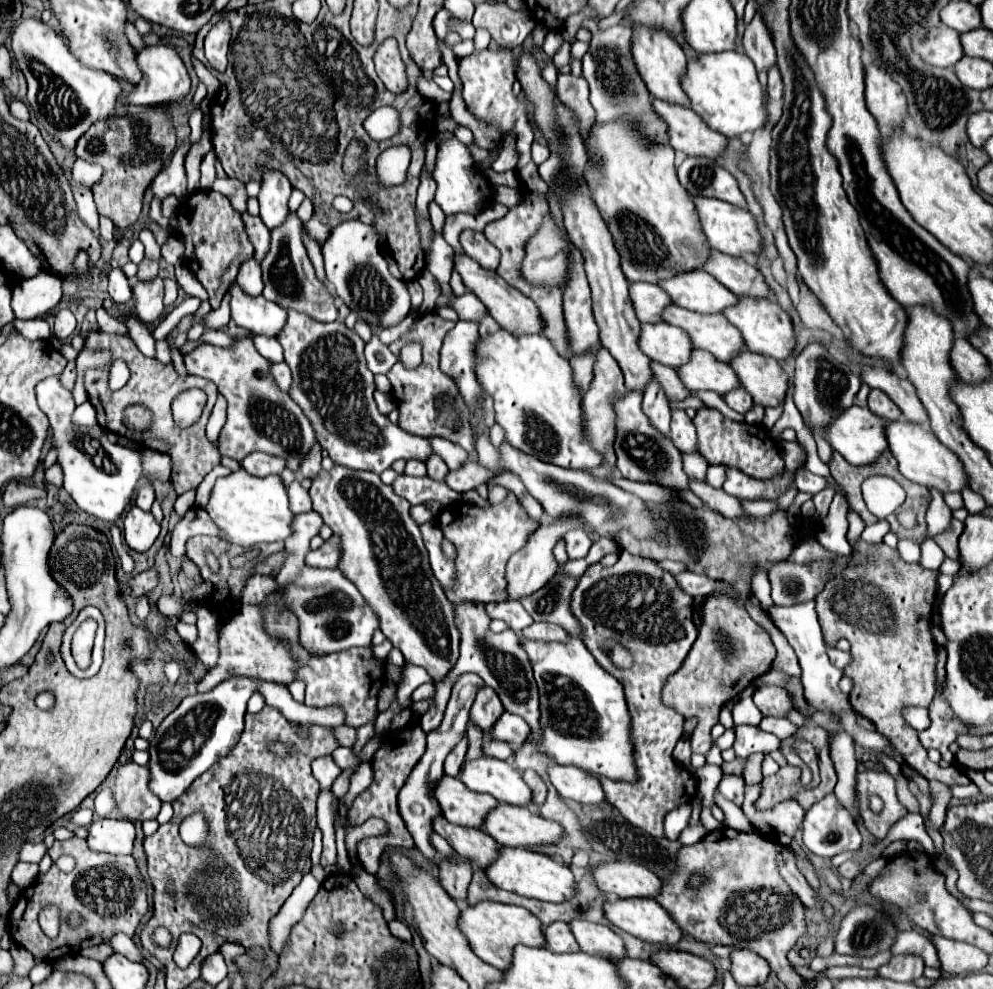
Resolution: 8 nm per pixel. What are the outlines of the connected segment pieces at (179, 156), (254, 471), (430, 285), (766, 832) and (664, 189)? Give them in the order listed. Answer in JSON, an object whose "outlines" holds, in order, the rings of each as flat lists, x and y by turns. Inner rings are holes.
{"outlines":[[[190,143,180,145,174,151,172,161,154,177,152,193,156,197,164,199,168,195,176,195,178,199,184,199,188,195,188,191,186,191,186,171,184,171,184,159,186,159,188,151,190,151]],[[250,453,240,461,240,467,244,471,248,471,250,475,256,475,256,477,282,473,284,465,286,463,280,461,280,457,274,457,274,455,268,455,268,453]],[[428,269,422,271,422,275,418,277,418,283,420,283,422,289,424,289,424,303,422,303,422,307,420,307,420,313,430,313,430,311,436,309,436,301,438,301,438,297,440,297,440,285,438,285,438,281,430,275]],[[746,785,746,795,744,795,744,803,742,803,742,811,748,817,748,821,752,823,752,827,766,839,770,841,788,841,784,845,790,845,790,841,794,839,794,833,798,831,798,827,802,825,804,819,804,809,800,807,798,801,790,799,790,801,782,801,778,803,774,809,770,811,754,811,754,789,750,785]],[[632,115,618,117,610,123,594,123,586,139,586,151,590,155,590,165,584,171,590,195,606,221,616,251,620,253,620,265,626,279,656,283,662,277,672,277,674,273,686,269,698,269,708,257,708,243,700,231,698,215,688,193,682,189,676,167,674,167,674,149,668,143,656,143,644,135,638,127,638,121]]]}

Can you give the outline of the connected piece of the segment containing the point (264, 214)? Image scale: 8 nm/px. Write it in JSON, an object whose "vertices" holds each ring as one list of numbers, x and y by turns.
{"vertices":[[262,169,258,201,260,201,260,217,268,229,274,229,274,225,282,225,284,217,290,213,288,209,290,191,292,185,284,173,276,169]]}

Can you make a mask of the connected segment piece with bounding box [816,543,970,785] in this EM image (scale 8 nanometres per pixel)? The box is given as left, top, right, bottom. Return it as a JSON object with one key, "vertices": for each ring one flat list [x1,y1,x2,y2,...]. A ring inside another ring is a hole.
{"vertices":[[886,543,878,545,866,545,868,549,874,547,876,561,866,561,866,553,860,551,856,557,856,563,850,569,844,569,842,575,830,579,824,587,824,591,816,597,816,613,820,617,824,643,836,643,838,639,848,639,852,643,852,661,846,665,844,675,852,679,852,691,850,691,850,705,852,709,870,719,878,733,886,735,892,745,902,753,904,761,916,769,926,779,936,779,946,785,968,785,970,779,960,773,958,767,950,765,942,769,940,765,932,763,926,755,926,749,922,747,918,739,918,731,910,727,904,719,906,707,928,707,936,695,934,687,934,665,936,665,936,645,930,635,930,613,936,599,936,571,926,571,918,563,906,563,900,559,898,551,888,547]]}

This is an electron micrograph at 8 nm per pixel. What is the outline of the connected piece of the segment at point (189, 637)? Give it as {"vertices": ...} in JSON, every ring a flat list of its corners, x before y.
{"vertices":[[178,623,176,631,178,631,178,635,182,637,182,641,184,641,188,647,192,647,192,645,194,645,194,641,196,641,196,637,198,637,198,629,196,629,196,625]]}

